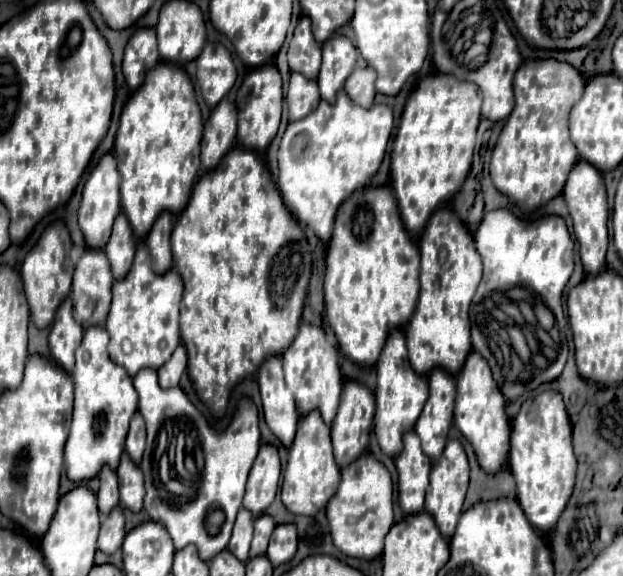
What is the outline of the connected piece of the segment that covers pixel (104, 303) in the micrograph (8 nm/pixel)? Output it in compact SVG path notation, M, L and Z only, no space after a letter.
M87 249L75 267L71 289L73 317L83 329L105 323L111 307L111 285L109 259L103 251Z

